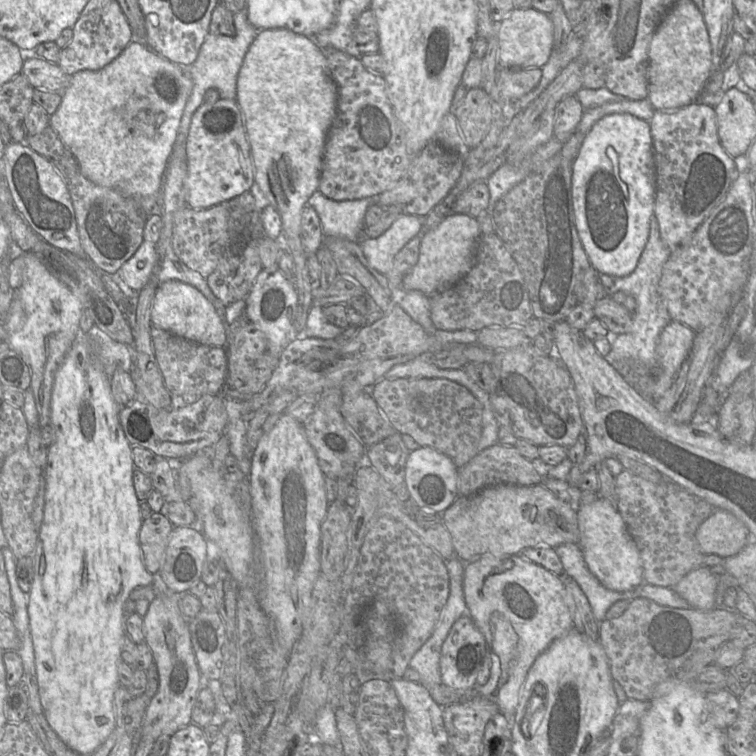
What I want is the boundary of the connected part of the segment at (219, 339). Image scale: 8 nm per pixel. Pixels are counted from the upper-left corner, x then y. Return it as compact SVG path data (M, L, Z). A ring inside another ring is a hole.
M169 280L158 285L152 301L151 323L192 342L227 348L226 323L198 289L181 281Z

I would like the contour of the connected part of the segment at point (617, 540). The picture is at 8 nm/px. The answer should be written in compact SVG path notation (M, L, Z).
M597 497L577 509L579 546L588 569L600 583L613 591L625 592L644 583L642 560L638 547L616 506L607 499Z

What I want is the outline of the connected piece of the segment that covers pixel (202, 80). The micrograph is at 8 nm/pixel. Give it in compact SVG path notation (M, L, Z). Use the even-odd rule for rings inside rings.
M246 8L233 14L233 20L235 27L234 35L217 35L208 33L195 62L190 66L182 66L189 72L193 81L193 89L181 117L176 137L177 144L186 144L192 116L204 102L204 94L209 88L215 88L218 90L221 99L236 100L238 73L244 57L259 30L249 23Z

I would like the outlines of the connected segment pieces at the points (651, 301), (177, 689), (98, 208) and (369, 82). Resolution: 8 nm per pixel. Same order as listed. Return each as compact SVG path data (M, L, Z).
M652 215L648 241L635 270L628 276L613 277L614 284L610 291L612 293L623 291L633 296L636 301L636 310L633 313L633 324L630 332L615 334L609 331L607 334L611 343L611 350L606 359L610 365L613 361L633 361L642 362L648 368L658 366L656 355L658 339L664 327L672 321L658 292L662 269L669 258L670 251L661 238L658 220L655 215Z
M188 591L180 594L171 592L159 593L150 602L148 611L143 617L145 643L149 646L153 654L154 663L159 675L159 686L156 694L146 708L141 726L141 736L151 737L155 741L163 735L172 736L180 728L192 722L192 709L196 702L198 691L204 683L204 678L199 671L192 647L189 623L183 619L178 606L179 597L186 594L188 594Z
M50 125L36 135L27 136L25 143L49 160L64 179L72 199L84 252L101 270L109 274L117 272L144 241L143 231L148 216L134 199L86 178L72 152Z
M322 47L322 52L337 88L337 112L324 147L318 190L336 201L377 196L398 182L414 157L407 151L404 131L387 95L386 81L382 76L365 68L360 58L331 47Z

